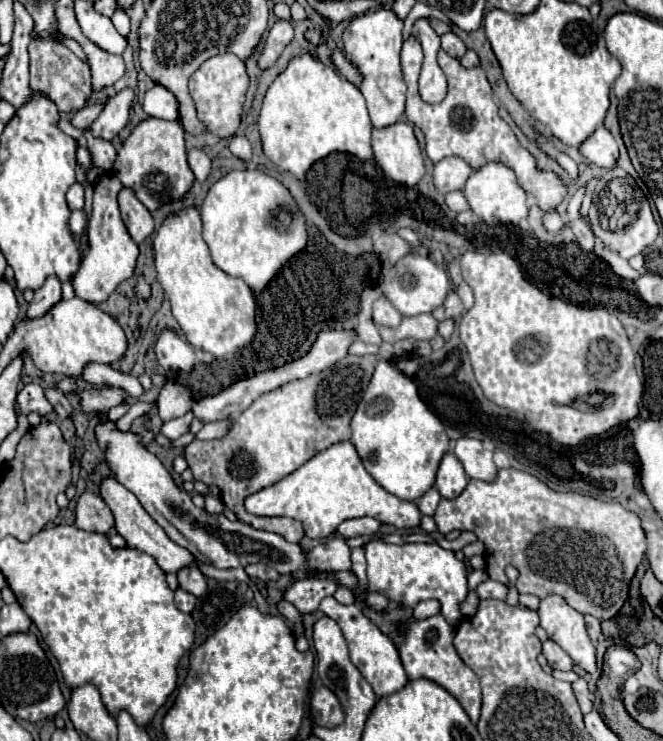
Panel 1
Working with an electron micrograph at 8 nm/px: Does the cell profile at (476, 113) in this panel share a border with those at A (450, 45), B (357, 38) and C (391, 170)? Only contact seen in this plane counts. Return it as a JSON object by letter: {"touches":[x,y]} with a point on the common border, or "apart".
{"A":{"touches":[450,54]},"B":{"touches":[403,79]},"C":{"touches":[410,123]}}

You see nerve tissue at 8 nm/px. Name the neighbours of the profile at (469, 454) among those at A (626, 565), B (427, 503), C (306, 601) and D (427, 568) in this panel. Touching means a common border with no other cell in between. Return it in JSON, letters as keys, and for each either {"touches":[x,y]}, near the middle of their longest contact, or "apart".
{"A":{"touches":[485,480]},"B":"apart","C":"apart","D":"apart"}

